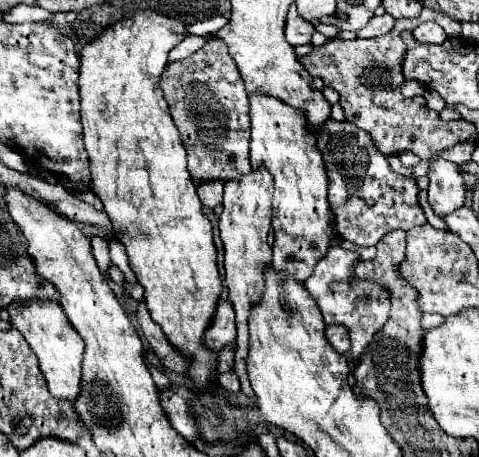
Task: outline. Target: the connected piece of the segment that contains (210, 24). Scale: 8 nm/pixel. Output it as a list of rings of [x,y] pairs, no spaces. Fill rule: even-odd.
[[[223,16],[207,18],[207,20],[201,20],[201,22],[195,22],[193,26],[189,26],[189,34],[211,34],[211,32],[217,32],[219,28],[223,28],[225,22],[229,22],[229,20]]]

